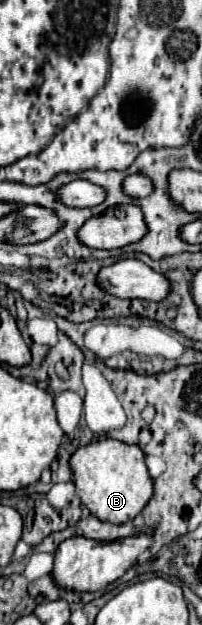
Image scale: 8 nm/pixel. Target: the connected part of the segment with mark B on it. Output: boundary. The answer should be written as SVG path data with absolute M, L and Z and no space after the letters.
M113 438L95 440L87 446L81 446L71 456L71 468L73 468L75 488L77 488L77 496L79 496L81 504L101 522L125 524L125 522L133 520L153 496L153 480L149 478L149 472L147 472L147 466L145 466L145 454L141 452L139 446L129 446L129 444L117 442Z

